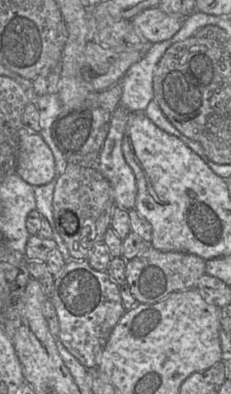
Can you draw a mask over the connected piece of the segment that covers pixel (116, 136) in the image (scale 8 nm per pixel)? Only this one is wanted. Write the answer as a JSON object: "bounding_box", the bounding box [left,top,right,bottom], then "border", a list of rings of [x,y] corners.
{"bounding_box":[97,105,137,210],"border":[[[119,105],[114,111],[108,135],[97,161],[100,173],[109,181],[116,206],[131,210],[135,208],[137,184],[135,174],[122,151],[130,112]]]}

